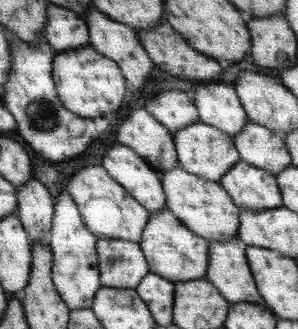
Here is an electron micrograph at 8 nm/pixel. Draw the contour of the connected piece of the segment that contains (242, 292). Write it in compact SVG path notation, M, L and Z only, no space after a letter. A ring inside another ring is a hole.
M237 235L236 238L230 238L229 240L209 242L205 279L219 291L219 294L228 303L248 302L249 304L262 305L263 308L266 308L267 306L259 296L255 281L247 265L246 256L244 255L245 247L246 244L243 244Z

